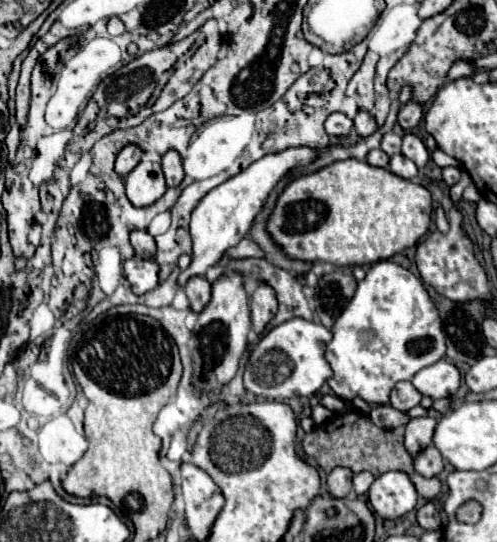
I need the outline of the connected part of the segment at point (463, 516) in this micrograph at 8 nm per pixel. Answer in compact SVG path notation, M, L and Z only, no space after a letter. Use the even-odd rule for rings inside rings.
M469 501L467 505L463 505L457 510L455 517L461 523L477 523L481 517L481 505L475 501Z

